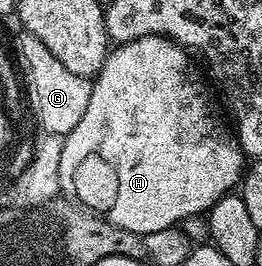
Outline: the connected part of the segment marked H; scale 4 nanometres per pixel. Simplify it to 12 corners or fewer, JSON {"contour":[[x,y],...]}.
{"contour":[[164,35],[113,46],[60,191],[141,237],[237,190],[240,140]]}

